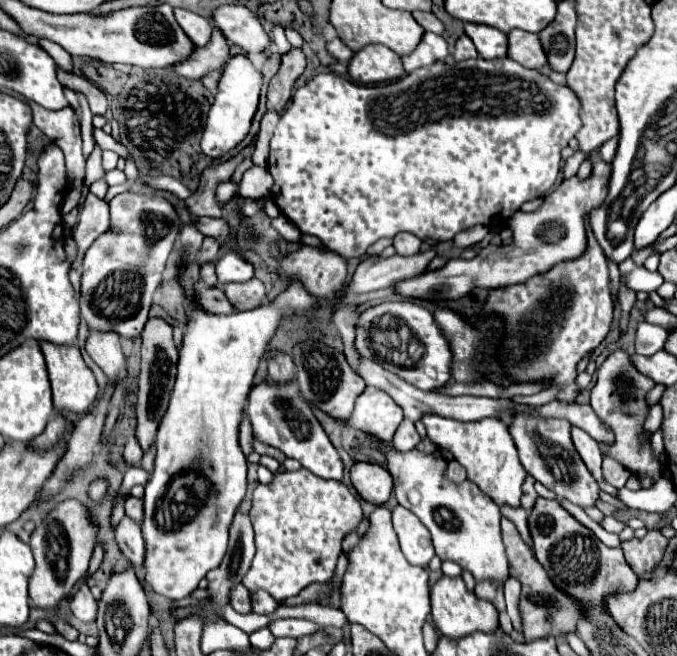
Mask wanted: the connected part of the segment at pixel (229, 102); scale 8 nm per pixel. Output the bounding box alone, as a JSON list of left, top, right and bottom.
[201,54,263,158]

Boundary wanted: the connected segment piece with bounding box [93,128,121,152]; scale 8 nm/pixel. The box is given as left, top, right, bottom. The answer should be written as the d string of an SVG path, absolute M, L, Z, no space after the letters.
M95 128L95 130L93 130L93 134L95 134L95 140L97 140L97 144L99 144L103 150L111 148L111 150L117 150L117 152L119 152L121 144L117 144L117 140L115 140L111 134L103 132L101 128Z

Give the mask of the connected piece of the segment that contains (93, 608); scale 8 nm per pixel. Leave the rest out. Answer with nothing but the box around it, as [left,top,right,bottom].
[71,586,99,622]

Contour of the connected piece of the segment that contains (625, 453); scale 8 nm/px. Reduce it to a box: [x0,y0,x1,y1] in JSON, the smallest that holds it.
[589,348,661,482]

